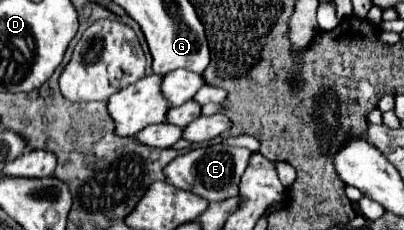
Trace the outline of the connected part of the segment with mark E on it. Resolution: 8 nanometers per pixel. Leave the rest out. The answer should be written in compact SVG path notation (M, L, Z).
M225 142L201 146L187 154L181 154L173 162L169 162L165 166L165 178L173 186L177 186L181 190L189 190L209 202L221 202L221 200L227 200L227 198L233 198L239 194L239 180L241 180L245 168L249 166L249 158L251 158L251 152L247 148L229 146Z

